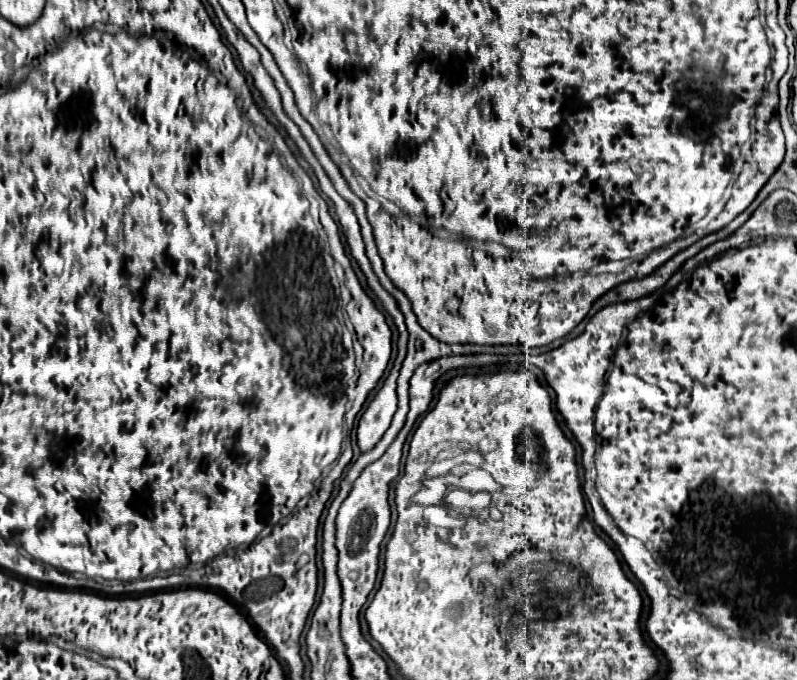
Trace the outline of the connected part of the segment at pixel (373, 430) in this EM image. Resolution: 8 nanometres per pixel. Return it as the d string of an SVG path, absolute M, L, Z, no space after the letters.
M375 398L363 412L357 426L357 446L361 452L371 450L391 424L397 410L397 398Z

